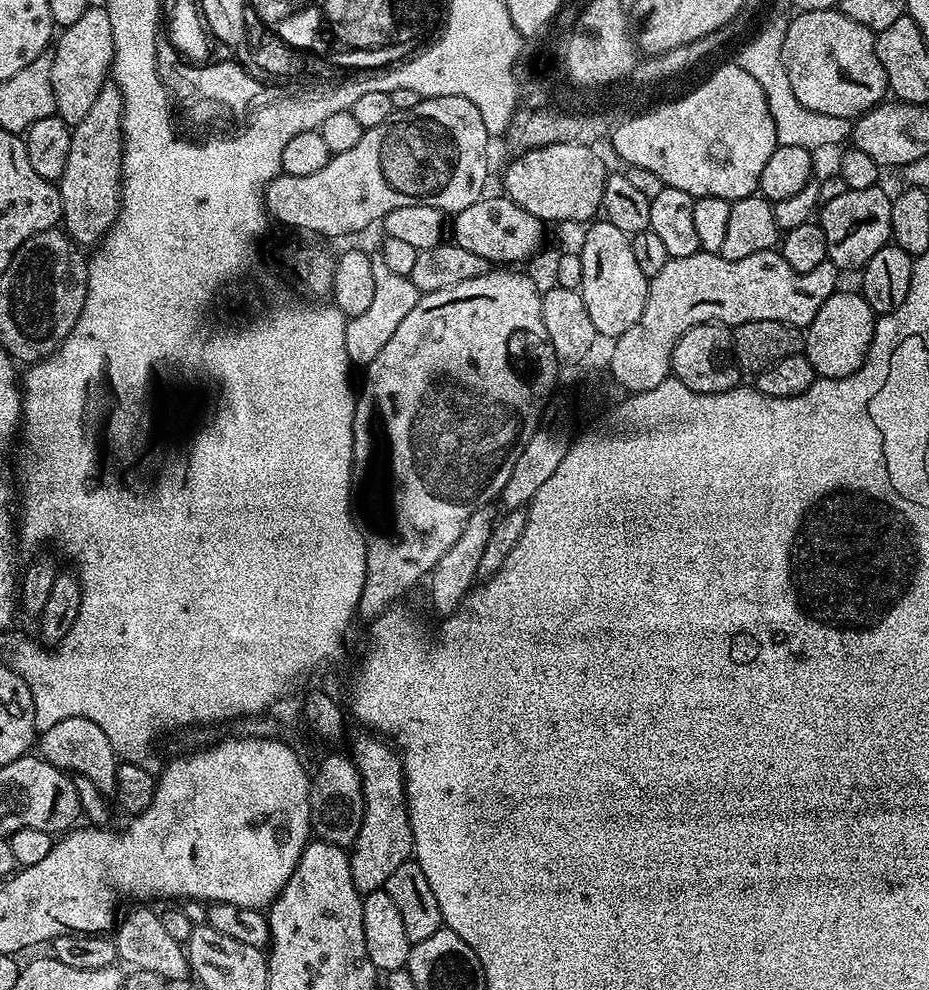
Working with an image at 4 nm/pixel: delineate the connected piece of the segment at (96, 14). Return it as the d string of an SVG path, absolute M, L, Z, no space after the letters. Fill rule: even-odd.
M93 6L86 10L86 14L82 14L82 18L78 18L78 22L70 22L70 26L66 26L55 37L50 55L50 82L54 86L56 115L74 126L86 118L98 98L98 90L102 90L102 86L110 80L114 60L114 30L110 26L107 8Z

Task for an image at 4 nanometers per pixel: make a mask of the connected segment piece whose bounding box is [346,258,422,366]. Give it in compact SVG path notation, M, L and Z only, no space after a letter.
M383 258L373 259L374 266L374 299L370 307L363 314L351 317L346 323L346 354L353 365L366 366L378 358L382 346L390 342L394 330L402 323L402 318L414 310L414 306L420 301L421 292L414 286L414 282L407 276L399 276L386 270L386 262Z

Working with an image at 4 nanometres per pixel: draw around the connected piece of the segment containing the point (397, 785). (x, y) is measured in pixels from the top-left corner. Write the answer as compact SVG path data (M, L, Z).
M361 731L361 736L352 744L351 759L355 761L356 768L360 772L361 792L364 795L364 817L358 836L351 844L348 852L350 862L350 878L354 878L354 886L361 893L378 892L383 889L386 878L402 866L413 855L412 841L414 834L410 830L408 822L408 804L404 800L404 776L405 764L400 761L399 751L387 739L373 734L371 731Z

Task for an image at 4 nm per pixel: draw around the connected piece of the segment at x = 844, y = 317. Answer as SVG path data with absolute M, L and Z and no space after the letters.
M837 290L830 298L826 298L826 302L822 302L822 310L818 310L818 314L814 314L811 324L807 325L804 338L803 355L807 356L814 366L817 377L825 380L841 380L854 374L854 370L861 368L872 345L877 319L877 313L872 311L871 306L868 305L859 291Z

